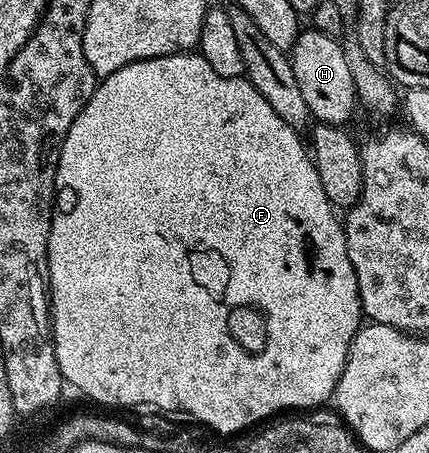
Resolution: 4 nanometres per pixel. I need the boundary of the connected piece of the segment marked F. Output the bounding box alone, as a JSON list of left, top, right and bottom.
[47,53,363,435]

